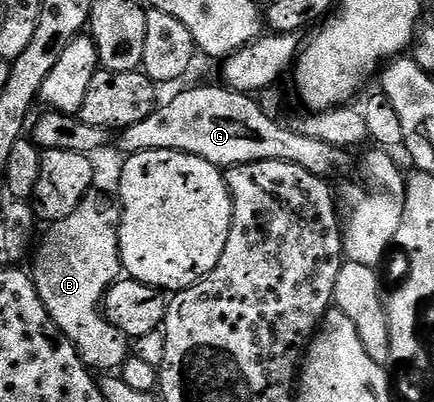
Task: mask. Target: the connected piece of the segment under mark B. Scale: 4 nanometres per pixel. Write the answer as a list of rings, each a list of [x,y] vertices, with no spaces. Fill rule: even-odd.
[[[99,188],[93,189],[81,200],[78,208],[70,212],[61,222],[51,223],[47,227],[48,235],[39,239],[31,259],[30,277],[38,296],[51,316],[52,322],[74,344],[78,356],[84,365],[93,372],[116,372],[130,357],[130,339],[128,335],[108,323],[104,316],[102,303],[104,294],[122,277],[120,264],[120,203],[115,197],[103,194]]]

